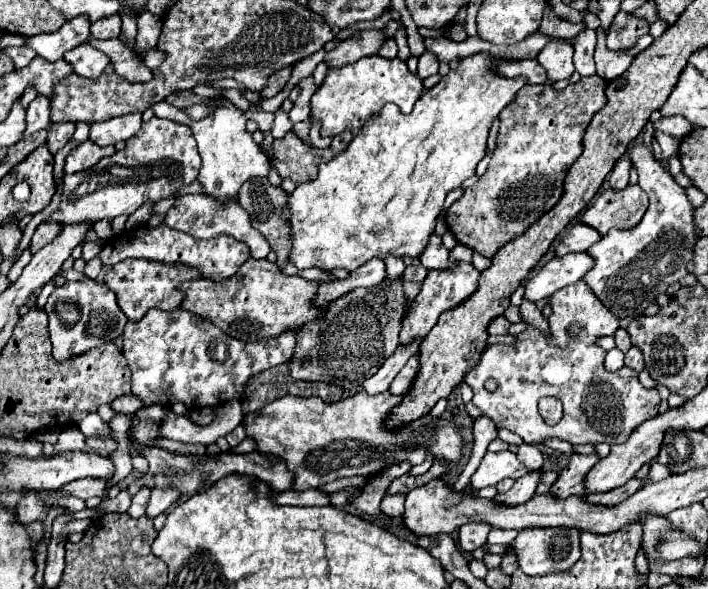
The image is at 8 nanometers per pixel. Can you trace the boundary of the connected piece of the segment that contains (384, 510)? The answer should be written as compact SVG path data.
M395 494L395 496L385 496L379 508L381 508L381 514L389 518L399 518L403 514L403 504L405 504L405 496Z

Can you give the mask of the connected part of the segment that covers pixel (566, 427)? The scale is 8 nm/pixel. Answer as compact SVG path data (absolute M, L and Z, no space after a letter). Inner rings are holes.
M579 280L577 284L569 284L561 290L557 290L551 296L551 322L549 322L549 332L541 332L539 328L527 326L521 334L517 334L515 344L493 344L493 346L485 346L485 350L481 352L479 362L469 368L463 376L463 382L471 386L473 390L473 404L493 420L493 424L497 428L507 428L515 434L519 434L523 438L525 444L539 444L545 438L559 438L571 444L599 444L599 442L607 442L607 444L621 444L629 438L629 434L645 420L657 416L661 398L657 390L649 390L645 386L641 386L637 372L607 372L603 366L605 360L605 350L597 344L597 340L601 336L613 336L615 330L619 328L619 318L613 316L613 312L609 312L601 300L589 290L589 286L585 286L583 280ZM487 378L495 378L497 380L497 390L495 392L487 392L485 390L485 380ZM543 396L555 396L559 400L563 400L563 418L559 424L549 426L543 422L539 410L537 410L537 402Z

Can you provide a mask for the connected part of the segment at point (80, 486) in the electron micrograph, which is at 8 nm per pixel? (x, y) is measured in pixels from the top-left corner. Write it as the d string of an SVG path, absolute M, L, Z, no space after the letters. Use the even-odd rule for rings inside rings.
M73 480L73 484L67 484L65 488L61 488L65 494L69 496L77 496L81 500L99 496L105 496L105 488L107 488L109 480Z

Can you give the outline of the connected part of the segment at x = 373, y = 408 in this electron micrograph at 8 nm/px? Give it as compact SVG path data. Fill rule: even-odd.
M361 390L355 396L349 396L345 400L339 400L335 404L327 404L319 400L317 396L311 398L301 398L301 396L285 396L279 400L273 400L271 404L263 406L259 412L245 414L243 416L243 428L247 432L247 438L255 442L255 452L267 456L269 460L281 458L287 466L287 470L293 474L293 488L295 490L309 490L317 488L321 484L327 484L337 478L345 476L371 476L377 474L393 464L399 464L401 460L409 460L411 464L421 464L425 452L431 452L439 460L449 460L449 462L459 462L461 450L463 450L463 440L457 432L457 428L447 422L445 418L431 418L429 414L407 424L405 428L399 430L387 430L385 428L385 418L389 416L391 408L397 406L403 400L403 396L393 396L389 392L381 392L377 396L367 394Z

